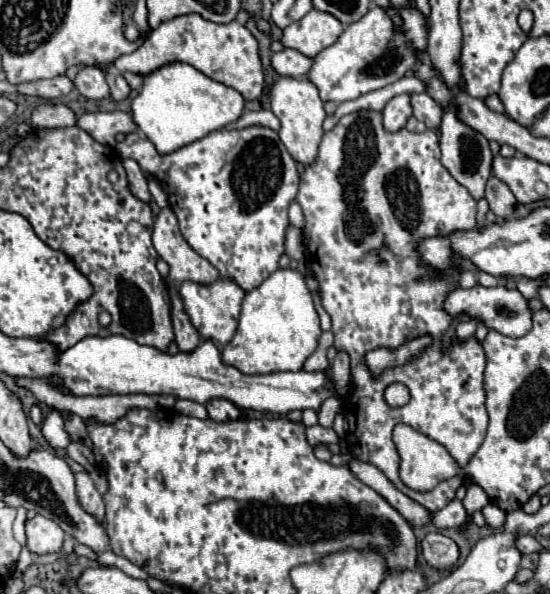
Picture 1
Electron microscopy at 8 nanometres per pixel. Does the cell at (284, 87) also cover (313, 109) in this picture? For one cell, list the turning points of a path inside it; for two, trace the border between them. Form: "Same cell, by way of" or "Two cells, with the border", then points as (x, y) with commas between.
Same cell, by way of (298, 102)

